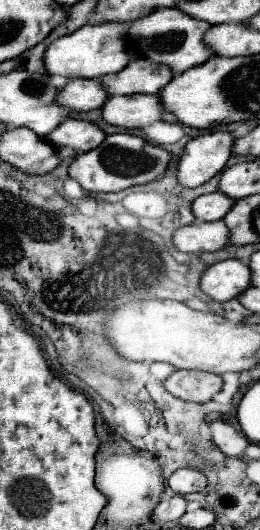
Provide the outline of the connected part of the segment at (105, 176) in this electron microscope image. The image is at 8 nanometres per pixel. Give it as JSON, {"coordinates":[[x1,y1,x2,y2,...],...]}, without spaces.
{"coordinates":[[125,132,125,134,111,134,95,150,77,156,69,166,69,176,75,178,87,192,95,194,121,192,125,188,157,180,159,176,165,174,169,164,171,164,171,154,167,150,147,142,141,136]]}

